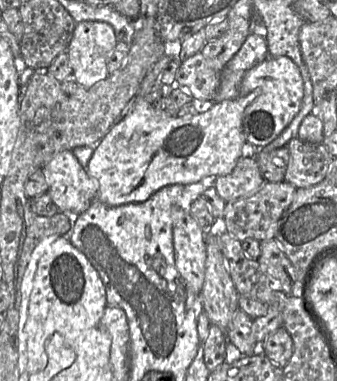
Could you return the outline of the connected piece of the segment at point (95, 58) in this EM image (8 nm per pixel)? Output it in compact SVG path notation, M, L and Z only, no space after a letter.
M102 21L76 23L66 50L73 79L91 87L109 76L107 64L117 44L113 27Z

